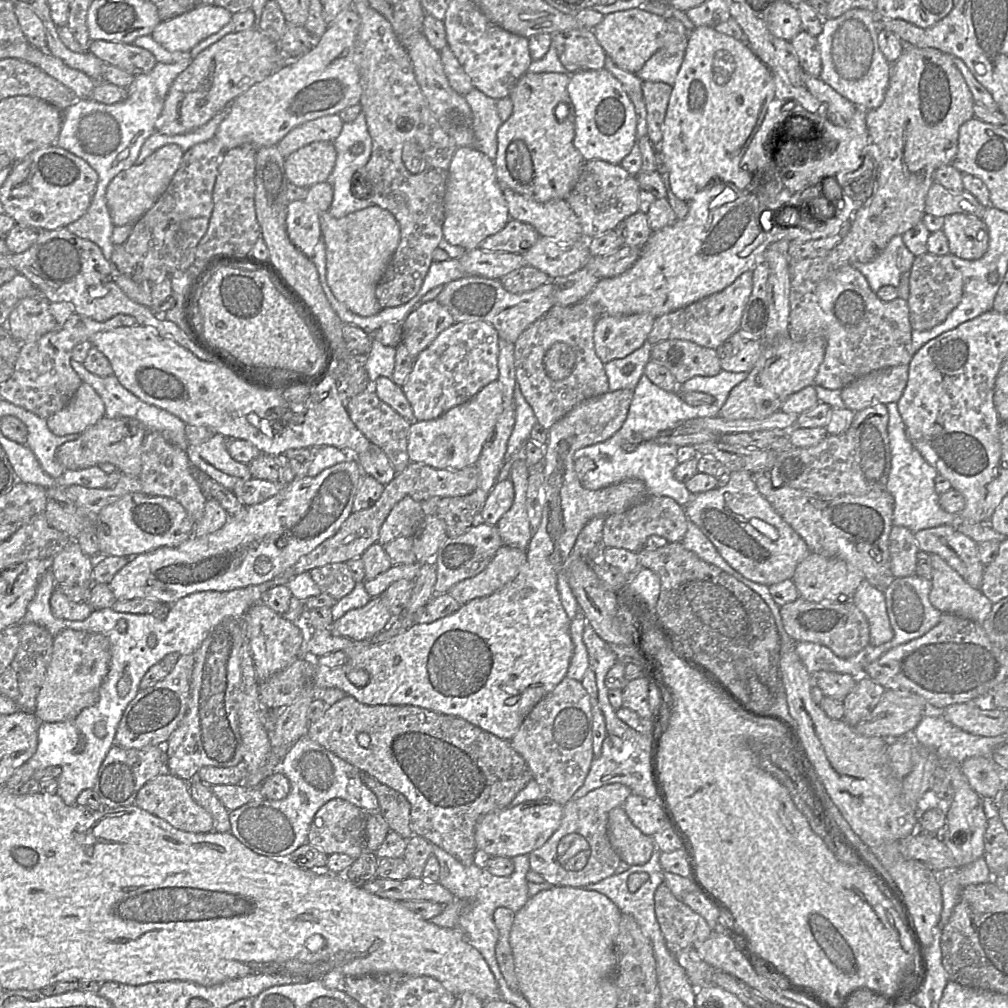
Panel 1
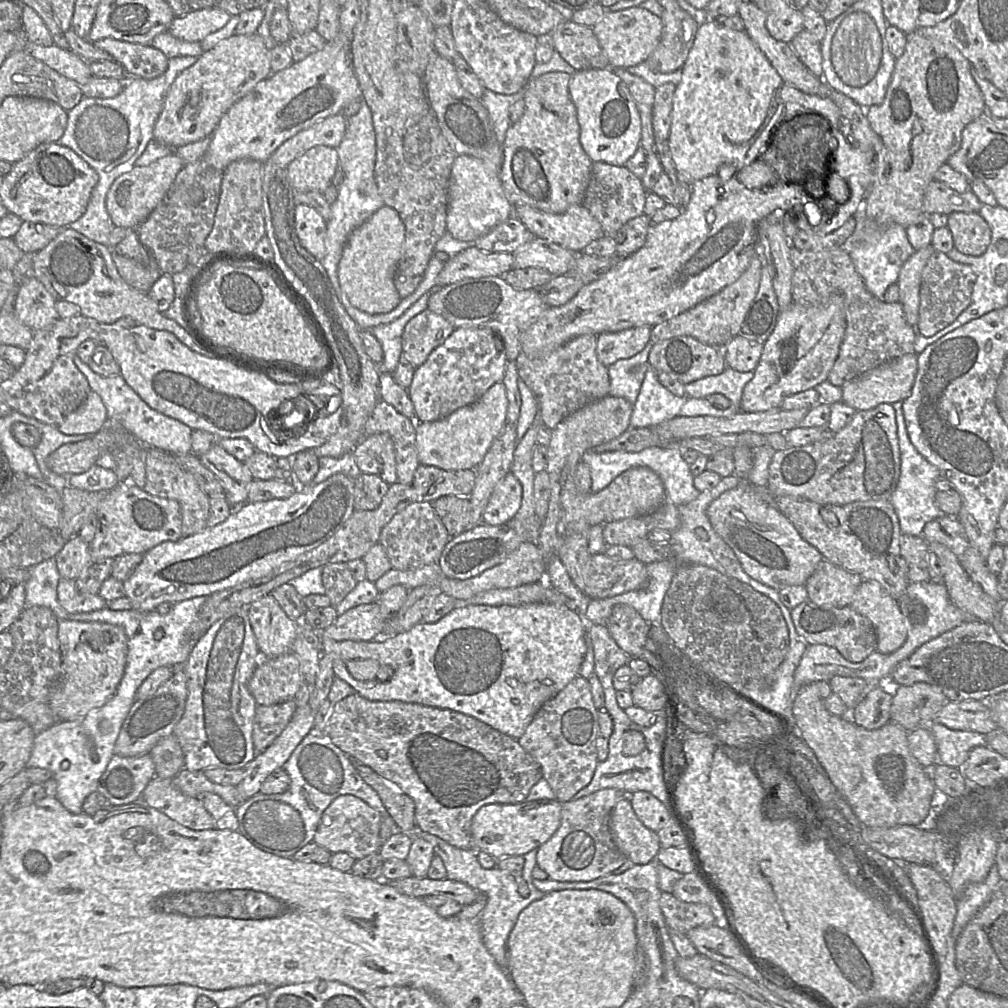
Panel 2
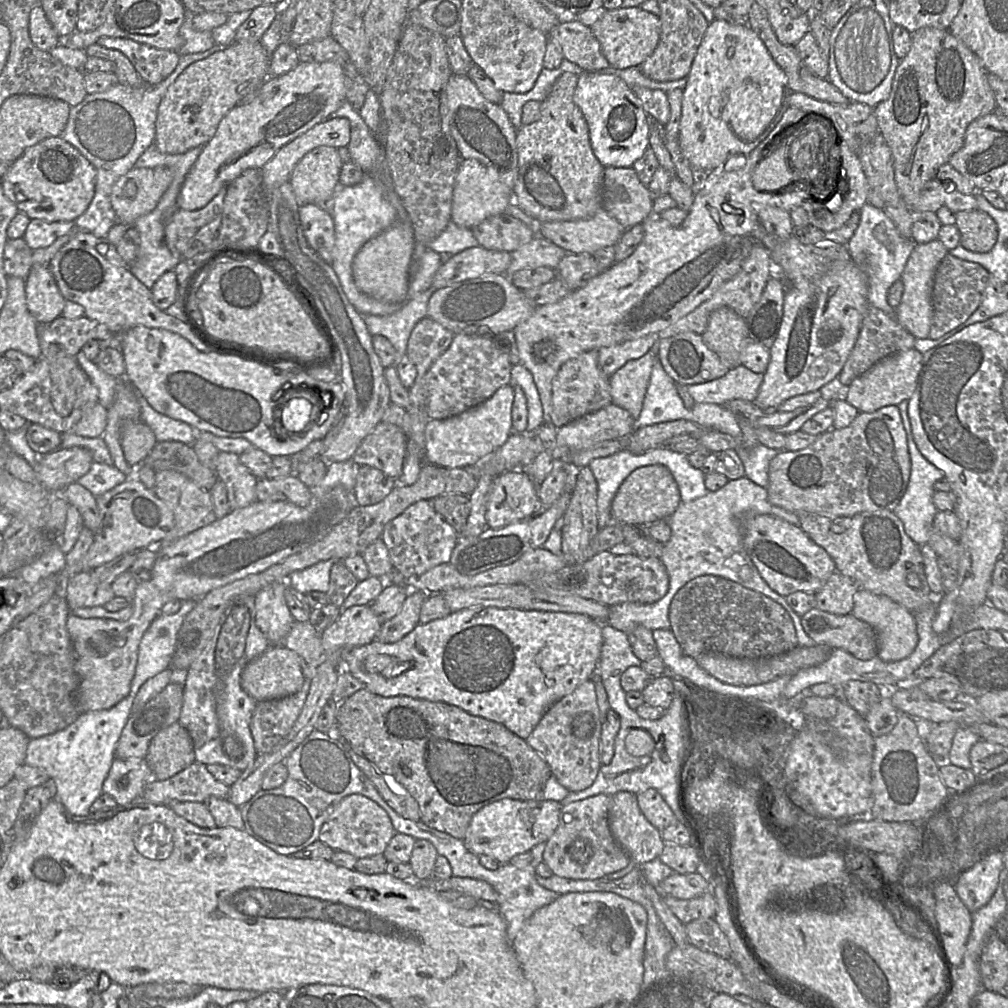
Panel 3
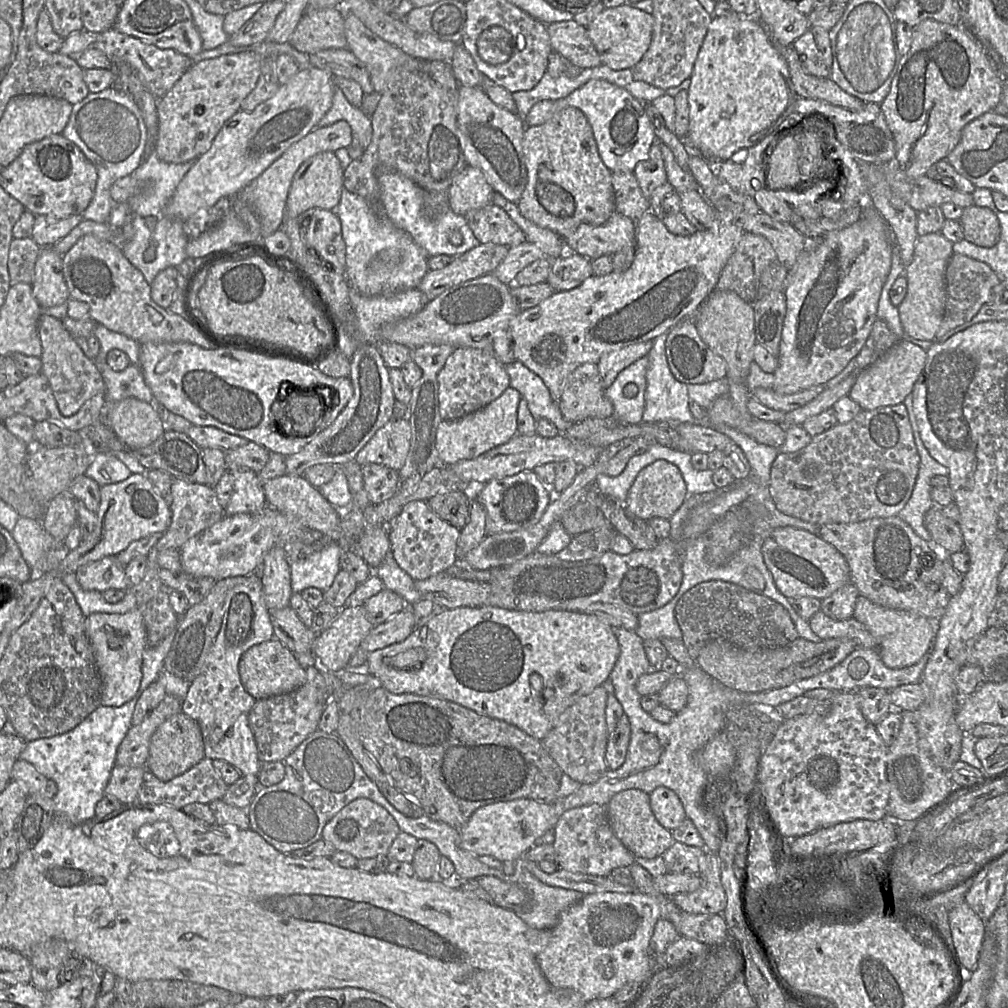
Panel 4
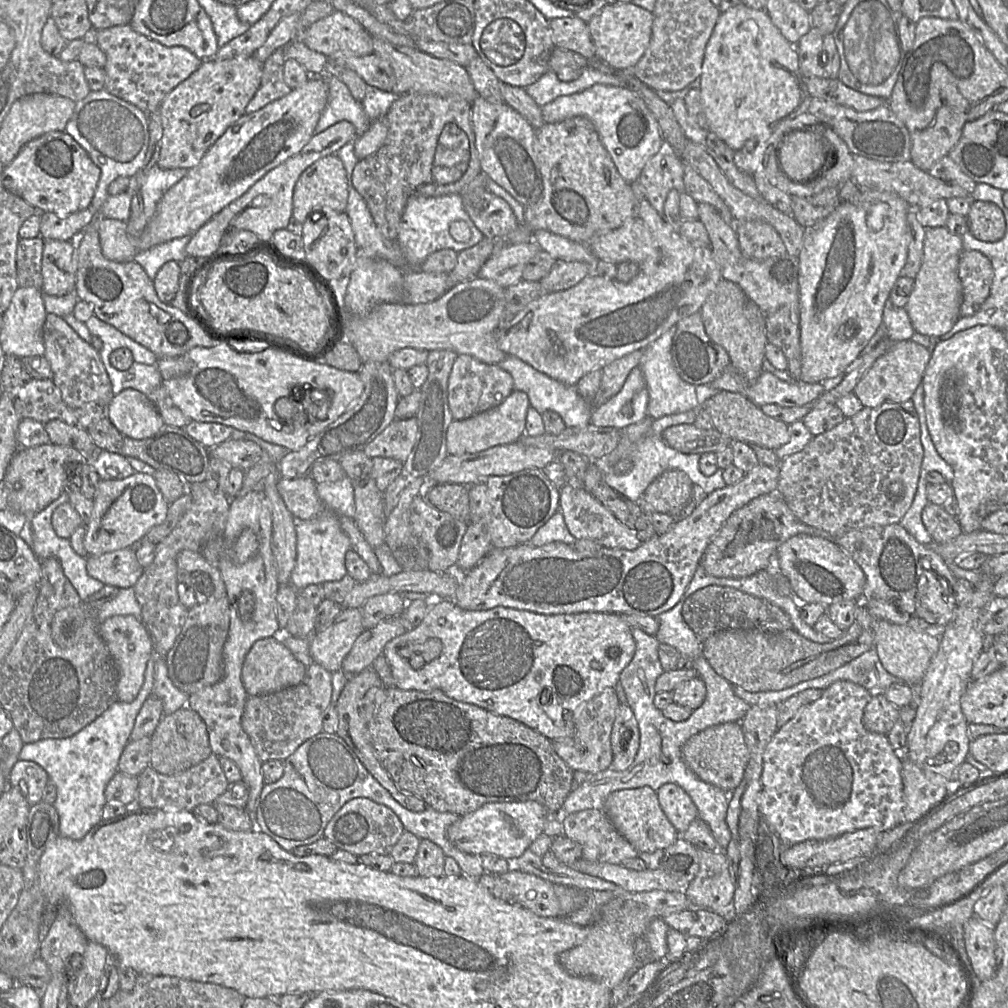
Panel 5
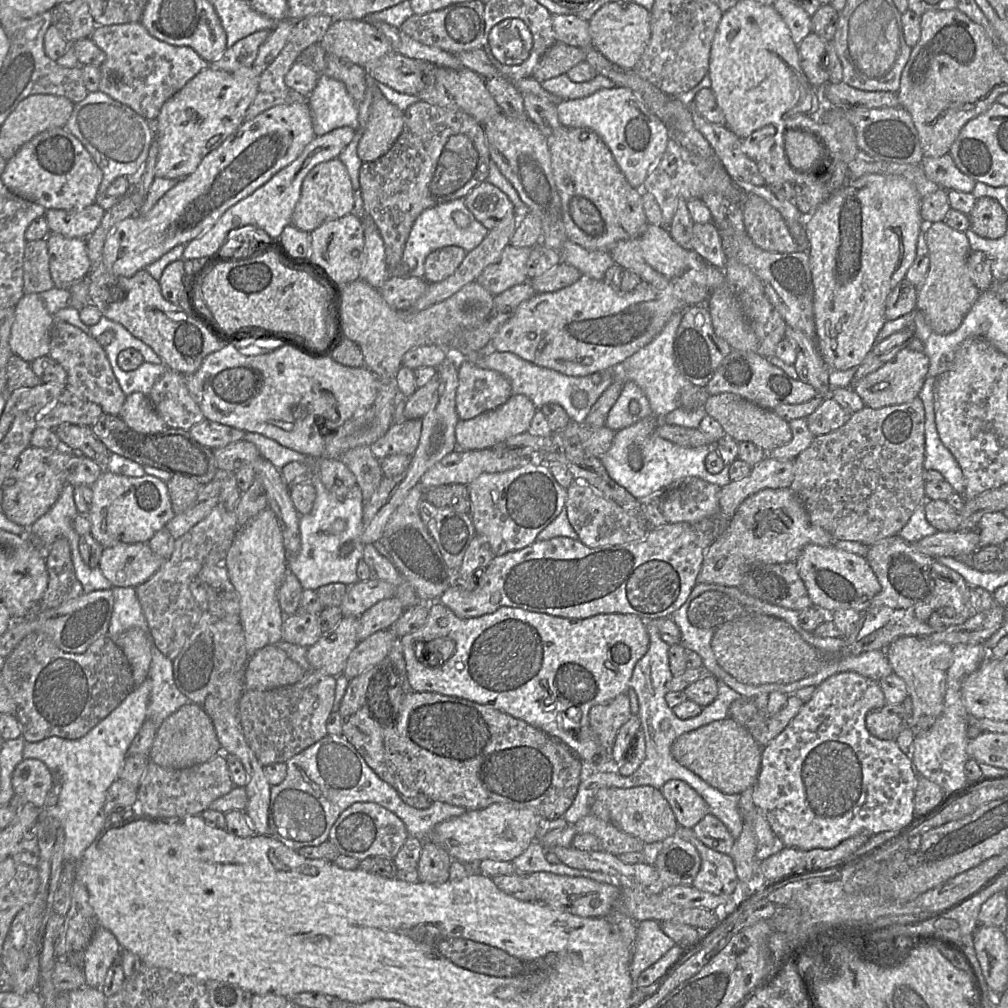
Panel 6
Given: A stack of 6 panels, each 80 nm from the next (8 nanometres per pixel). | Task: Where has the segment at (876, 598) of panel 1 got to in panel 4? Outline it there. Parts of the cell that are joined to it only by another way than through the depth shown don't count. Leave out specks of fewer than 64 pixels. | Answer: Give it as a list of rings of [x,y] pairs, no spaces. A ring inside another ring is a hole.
[[[863,595],[855,602],[853,617],[862,623],[877,642],[881,661],[889,668],[900,669],[917,663],[930,652],[935,640],[929,620],[911,612],[877,605]]]

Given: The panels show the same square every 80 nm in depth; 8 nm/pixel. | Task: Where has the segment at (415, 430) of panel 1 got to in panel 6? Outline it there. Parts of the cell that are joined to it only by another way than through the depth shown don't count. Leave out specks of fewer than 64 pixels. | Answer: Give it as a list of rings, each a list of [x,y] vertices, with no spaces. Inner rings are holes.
[[[514,394],[494,410],[480,414],[472,419],[459,420],[455,428],[457,449],[466,451],[496,447],[507,438],[528,431],[536,411],[537,408],[527,396]]]

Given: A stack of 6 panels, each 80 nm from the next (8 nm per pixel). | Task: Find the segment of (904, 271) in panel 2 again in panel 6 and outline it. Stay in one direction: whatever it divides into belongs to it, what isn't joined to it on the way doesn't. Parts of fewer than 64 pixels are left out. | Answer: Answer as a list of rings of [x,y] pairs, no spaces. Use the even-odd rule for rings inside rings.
[[[945,221],[926,225],[924,238],[929,251],[929,270],[921,287],[917,289],[916,310],[924,314],[929,327],[937,334],[946,335],[958,328],[973,303],[980,295],[980,291],[973,283],[968,269],[967,257],[971,252],[967,236],[963,232],[949,227]]]

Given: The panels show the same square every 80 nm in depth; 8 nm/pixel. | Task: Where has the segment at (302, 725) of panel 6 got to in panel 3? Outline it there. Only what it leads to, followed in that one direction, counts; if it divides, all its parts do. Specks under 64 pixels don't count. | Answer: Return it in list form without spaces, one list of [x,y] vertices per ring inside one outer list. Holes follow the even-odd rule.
[[[311,680],[288,697],[256,703],[250,722],[257,755],[272,751],[290,732],[305,704]]]

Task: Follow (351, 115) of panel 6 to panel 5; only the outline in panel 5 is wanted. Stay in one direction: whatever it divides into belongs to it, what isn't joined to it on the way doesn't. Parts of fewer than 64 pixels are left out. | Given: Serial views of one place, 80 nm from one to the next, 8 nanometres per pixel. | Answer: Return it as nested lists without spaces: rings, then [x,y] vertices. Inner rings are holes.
[[[327,74],[321,77],[328,86],[329,98],[317,122],[314,134],[338,122],[347,121],[353,125],[357,137],[363,135],[373,121],[365,114],[361,103],[353,99],[346,85],[336,77]]]

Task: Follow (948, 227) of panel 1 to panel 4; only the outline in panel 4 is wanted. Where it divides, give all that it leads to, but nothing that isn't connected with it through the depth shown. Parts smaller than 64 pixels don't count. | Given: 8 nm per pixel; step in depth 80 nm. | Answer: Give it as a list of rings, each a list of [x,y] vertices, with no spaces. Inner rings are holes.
[[[976,205],[963,208],[959,222],[963,238],[976,246],[991,248],[1000,240],[1000,222],[989,208]]]

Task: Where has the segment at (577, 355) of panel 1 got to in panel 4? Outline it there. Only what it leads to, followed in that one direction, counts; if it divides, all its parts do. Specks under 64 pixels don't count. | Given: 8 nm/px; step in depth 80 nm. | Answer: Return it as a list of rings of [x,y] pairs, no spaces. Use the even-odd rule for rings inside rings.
[[[597,363],[581,364],[569,375],[558,406],[563,418],[571,423],[613,416],[613,406],[605,395]]]

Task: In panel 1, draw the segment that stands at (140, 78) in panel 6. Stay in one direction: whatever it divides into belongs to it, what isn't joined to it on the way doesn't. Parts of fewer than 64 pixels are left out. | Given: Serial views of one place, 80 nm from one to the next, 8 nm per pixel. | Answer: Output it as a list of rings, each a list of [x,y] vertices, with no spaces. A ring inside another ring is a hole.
[[[94,40],[90,41],[88,51],[104,63],[116,66],[133,76],[149,73],[157,64],[150,51],[133,43]]]

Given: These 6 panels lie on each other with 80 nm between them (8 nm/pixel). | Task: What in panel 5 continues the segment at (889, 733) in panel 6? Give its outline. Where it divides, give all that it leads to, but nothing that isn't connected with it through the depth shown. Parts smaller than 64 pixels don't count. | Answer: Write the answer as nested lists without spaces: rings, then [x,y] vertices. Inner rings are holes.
[[[882,691],[872,692],[863,711],[863,725],[870,732],[887,735],[900,719],[900,710],[889,702]]]

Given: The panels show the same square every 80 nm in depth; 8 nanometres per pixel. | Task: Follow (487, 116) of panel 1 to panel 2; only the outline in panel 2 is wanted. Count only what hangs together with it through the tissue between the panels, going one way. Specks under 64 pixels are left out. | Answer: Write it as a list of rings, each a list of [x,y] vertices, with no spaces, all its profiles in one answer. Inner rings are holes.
[[[485,89],[480,97],[480,101],[488,111],[497,139],[501,144],[512,124],[509,117],[509,108],[513,103],[521,100],[523,96],[523,89],[511,95],[494,93]]]

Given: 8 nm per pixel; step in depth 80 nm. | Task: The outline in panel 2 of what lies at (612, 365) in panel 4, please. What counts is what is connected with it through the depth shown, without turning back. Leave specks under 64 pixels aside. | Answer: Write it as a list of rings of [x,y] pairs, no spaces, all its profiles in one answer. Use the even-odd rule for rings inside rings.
[[[645,325],[597,335],[598,359],[604,366],[609,367],[618,360],[633,357],[650,341],[651,330],[651,326]]]

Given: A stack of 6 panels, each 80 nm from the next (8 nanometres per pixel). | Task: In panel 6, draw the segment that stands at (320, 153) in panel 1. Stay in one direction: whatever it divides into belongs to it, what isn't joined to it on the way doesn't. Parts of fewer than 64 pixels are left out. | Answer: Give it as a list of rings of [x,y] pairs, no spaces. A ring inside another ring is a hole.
[[[338,159],[316,165],[306,175],[300,199],[292,214],[292,224],[305,232],[312,232],[323,223],[351,214],[354,208],[354,189],[345,165]]]

